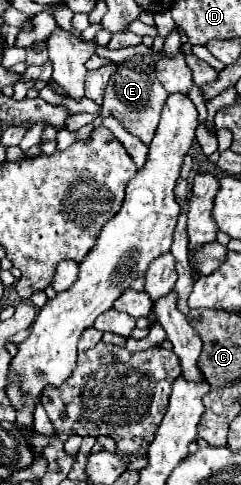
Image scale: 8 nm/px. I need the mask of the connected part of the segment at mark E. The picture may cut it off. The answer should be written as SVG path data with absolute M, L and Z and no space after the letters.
M135 56L117 66L117 70L111 74L111 80L105 88L103 96L103 106L101 106L101 116L113 116L117 118L127 132L137 136L143 144L151 144L161 108L165 104L165 98L169 96L161 84L157 84L157 76L153 76L153 58L151 56Z

